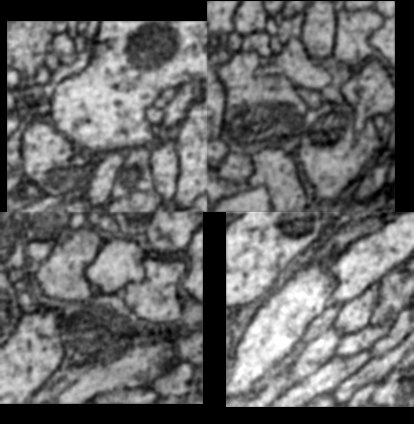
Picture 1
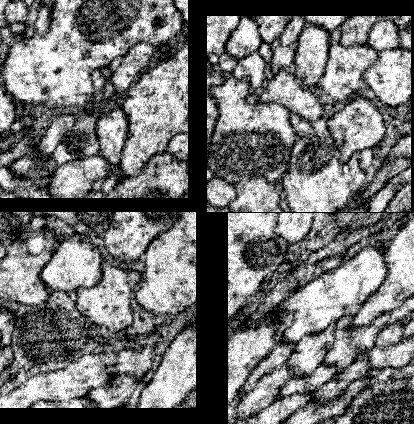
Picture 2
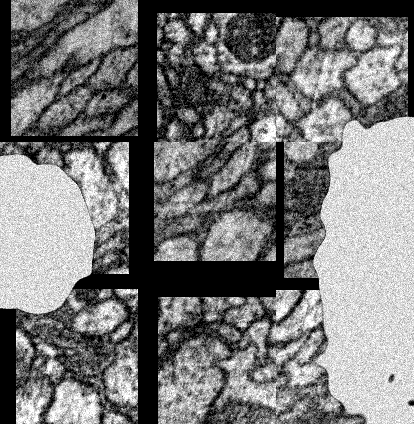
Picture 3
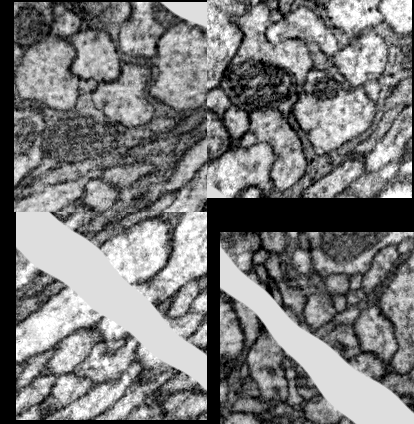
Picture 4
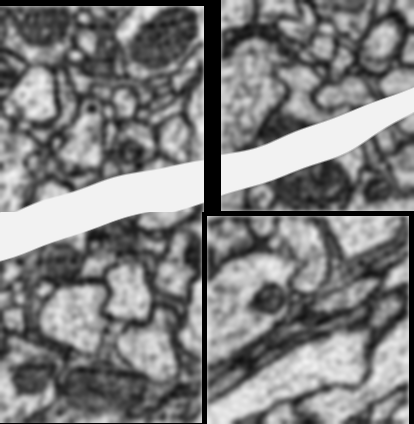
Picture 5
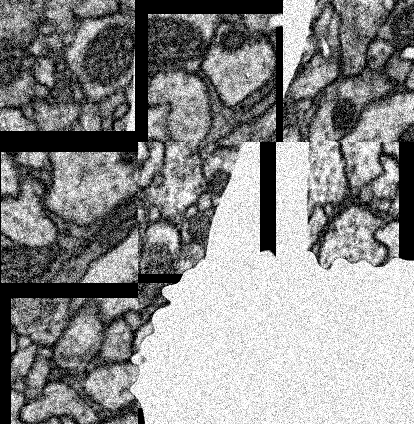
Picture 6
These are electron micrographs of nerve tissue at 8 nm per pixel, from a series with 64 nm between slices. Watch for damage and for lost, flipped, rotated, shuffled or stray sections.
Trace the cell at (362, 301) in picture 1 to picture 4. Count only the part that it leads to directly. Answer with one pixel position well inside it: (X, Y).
(74, 350)

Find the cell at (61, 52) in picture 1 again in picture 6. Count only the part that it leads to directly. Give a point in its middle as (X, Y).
(45, 72)

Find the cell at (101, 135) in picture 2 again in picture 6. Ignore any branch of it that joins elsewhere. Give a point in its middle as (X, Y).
(327, 30)

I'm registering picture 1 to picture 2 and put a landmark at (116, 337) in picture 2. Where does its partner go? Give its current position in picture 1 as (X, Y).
(165, 329)

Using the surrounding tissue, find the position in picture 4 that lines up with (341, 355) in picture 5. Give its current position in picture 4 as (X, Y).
(135, 253)

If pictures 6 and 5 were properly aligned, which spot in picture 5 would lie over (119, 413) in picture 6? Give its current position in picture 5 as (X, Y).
(413, 137)

